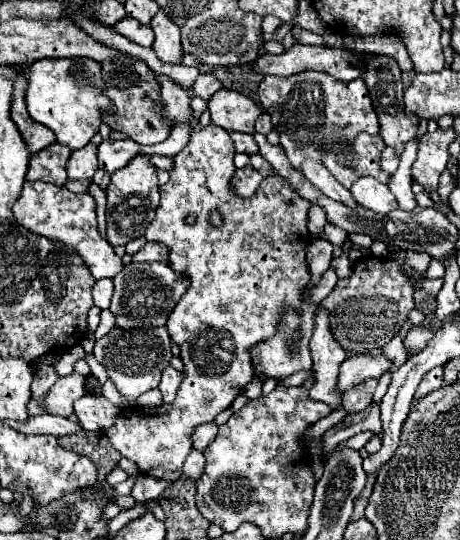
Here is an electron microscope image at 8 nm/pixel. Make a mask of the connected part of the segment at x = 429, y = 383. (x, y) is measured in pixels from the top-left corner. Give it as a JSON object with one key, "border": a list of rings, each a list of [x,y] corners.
{"border":[[[433,367],[433,369],[421,379],[421,383],[419,383],[413,399],[419,401],[419,399],[423,399],[427,393],[439,389],[441,385],[443,385],[443,367]]]}

